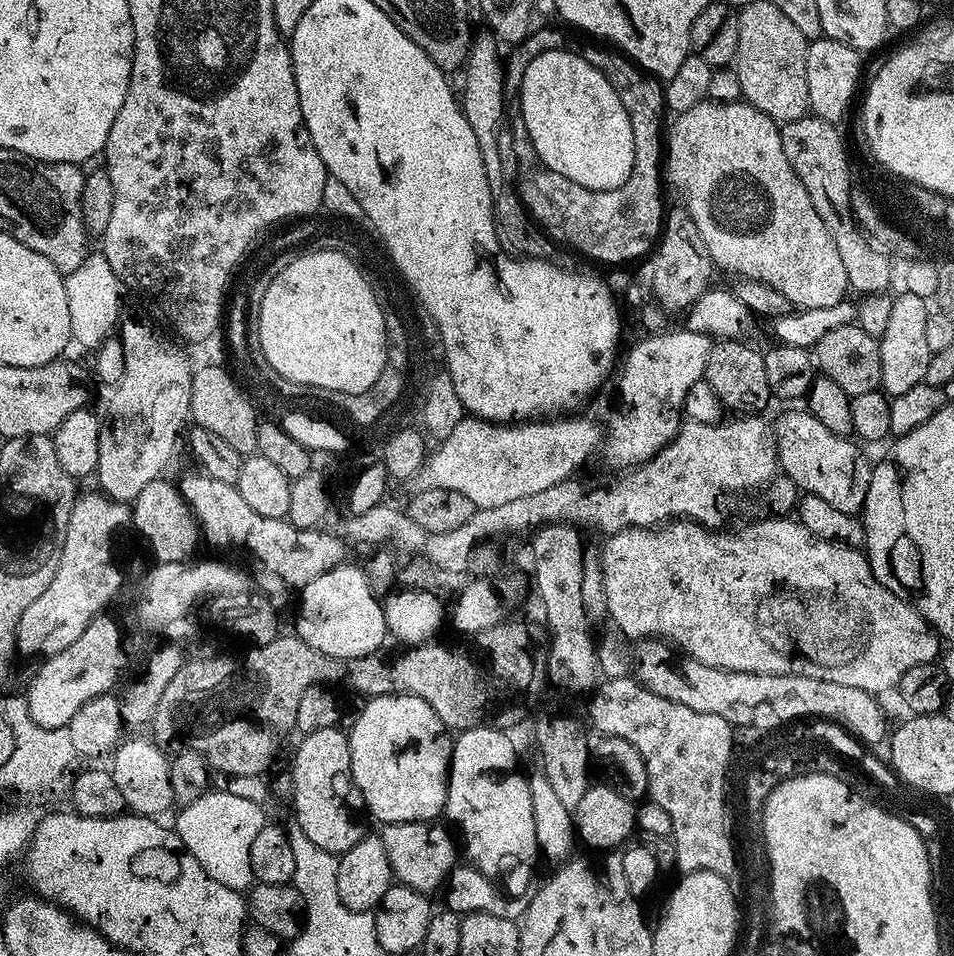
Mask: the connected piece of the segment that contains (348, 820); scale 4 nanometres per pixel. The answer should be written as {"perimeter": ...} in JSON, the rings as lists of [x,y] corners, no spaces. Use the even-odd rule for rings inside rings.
{"perimeter":[[[343,727],[314,730],[303,737],[292,760],[292,794],[290,803],[296,807],[294,822],[302,826],[306,838],[337,854],[350,850],[366,835],[360,821],[365,811],[364,799],[352,777],[348,733]]]}

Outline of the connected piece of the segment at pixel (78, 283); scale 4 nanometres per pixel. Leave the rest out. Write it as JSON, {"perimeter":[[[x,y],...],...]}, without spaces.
{"perimeter":[[[102,252],[89,253],[78,269],[67,273],[66,303],[69,304],[72,340],[84,348],[95,350],[109,339],[117,329],[120,313],[122,285]]]}

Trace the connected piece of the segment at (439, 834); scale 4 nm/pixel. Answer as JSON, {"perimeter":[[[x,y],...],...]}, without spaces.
{"perimeter":[[[431,820],[394,822],[379,829],[378,835],[382,838],[382,846],[386,846],[386,858],[390,858],[393,877],[399,883],[419,892],[432,894],[435,888],[437,891],[448,879],[449,872],[458,863],[458,844],[453,833],[441,824]]]}

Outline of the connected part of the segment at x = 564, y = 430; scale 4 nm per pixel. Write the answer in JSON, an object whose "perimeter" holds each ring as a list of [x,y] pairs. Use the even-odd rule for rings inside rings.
{"perimeter":[[[562,416],[559,418],[550,418],[547,420],[531,420],[521,422],[497,422],[483,420],[480,417],[474,417],[467,421],[465,424],[460,424],[455,427],[450,433],[449,439],[439,447],[439,450],[434,451],[425,459],[423,467],[417,472],[411,480],[407,481],[406,488],[408,488],[409,495],[416,495],[422,493],[424,490],[448,489],[456,490],[458,493],[463,494],[470,501],[474,502],[476,508],[493,509],[494,506],[502,506],[505,502],[514,502],[517,498],[526,498],[530,494],[538,494],[539,491],[549,489],[550,486],[557,485],[567,479],[571,479],[576,470],[582,467],[595,453],[603,447],[604,430],[598,423],[590,418],[578,418],[579,416]]]}

